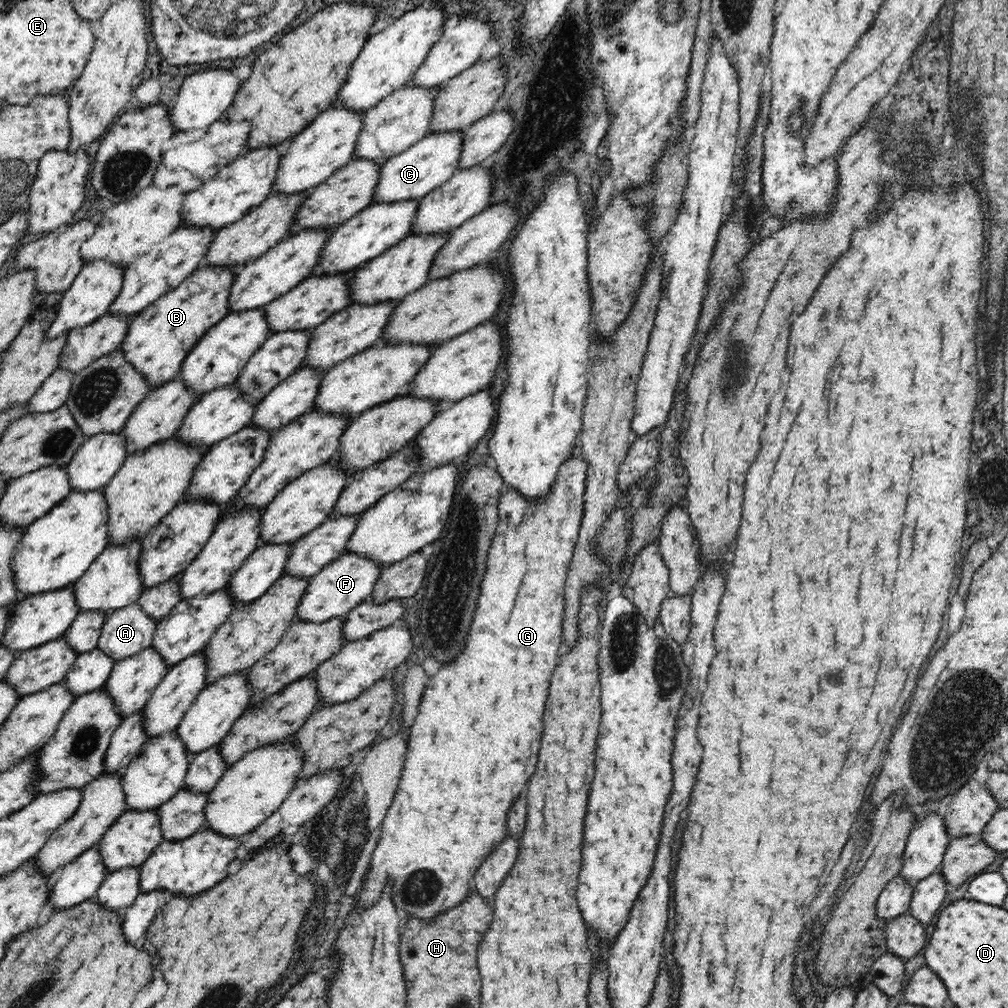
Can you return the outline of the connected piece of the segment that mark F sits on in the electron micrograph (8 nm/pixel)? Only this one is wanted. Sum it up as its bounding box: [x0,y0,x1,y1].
[295,551,384,622]

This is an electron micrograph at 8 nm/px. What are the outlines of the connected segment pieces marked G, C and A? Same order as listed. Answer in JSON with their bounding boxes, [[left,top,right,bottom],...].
[[355,452,587,924],[373,129,464,202],[98,603,158,661]]

